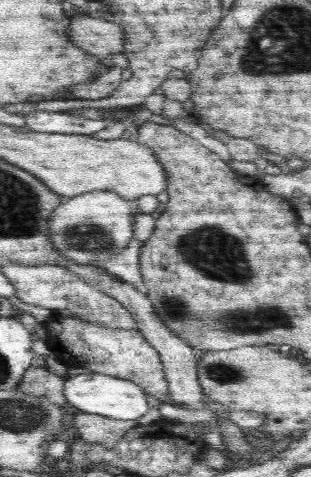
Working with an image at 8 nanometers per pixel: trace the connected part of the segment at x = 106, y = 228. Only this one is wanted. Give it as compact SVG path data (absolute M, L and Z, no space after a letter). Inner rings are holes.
M98 190L61 197L61 203L52 212L48 222L48 237L52 248L80 264L108 260L126 248L134 236L132 224L135 220L134 212L138 210L135 201L126 200L112 191Z

